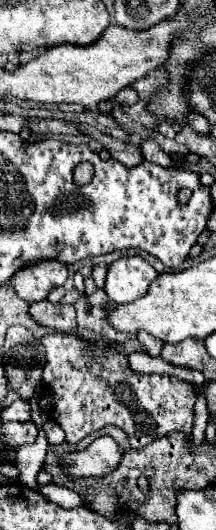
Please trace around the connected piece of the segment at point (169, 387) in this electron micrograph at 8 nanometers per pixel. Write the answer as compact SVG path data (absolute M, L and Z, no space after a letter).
M74 334L42 338L46 364L42 384L50 388L50 418L66 432L66 442L76 444L84 436L106 426L118 426L128 434L132 448L142 448L170 432L192 432L194 386L178 376L140 374L130 368L128 356L116 352L104 340L78 340Z

